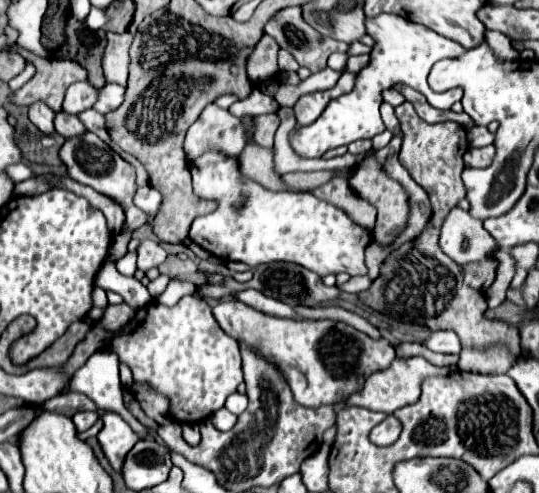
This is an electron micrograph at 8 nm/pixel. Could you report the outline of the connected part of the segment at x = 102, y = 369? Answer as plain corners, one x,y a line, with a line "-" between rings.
97,350
79,370
77,376
71,378
69,386
73,392
81,392
95,400
101,410
117,410
125,420
139,432
143,438
148,434
147,428
141,426
135,416
123,406
123,388
119,380
119,360
111,350

